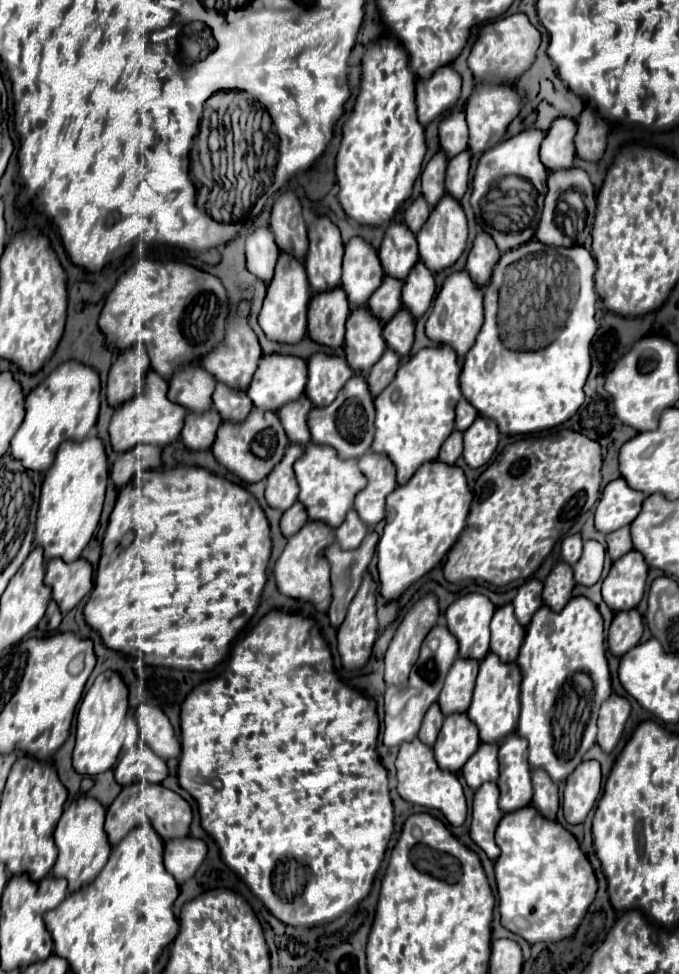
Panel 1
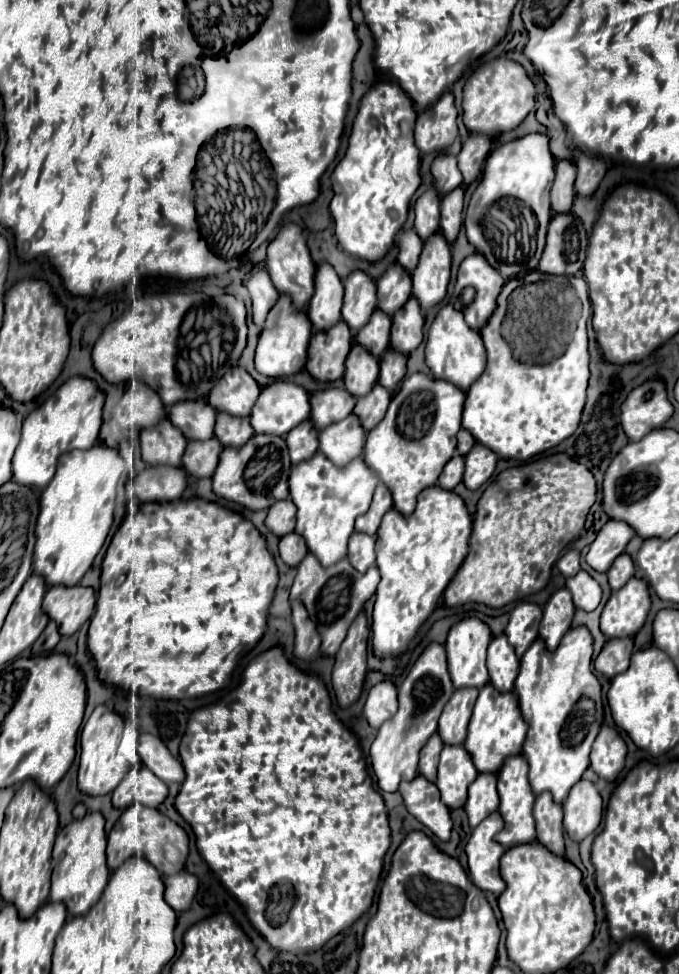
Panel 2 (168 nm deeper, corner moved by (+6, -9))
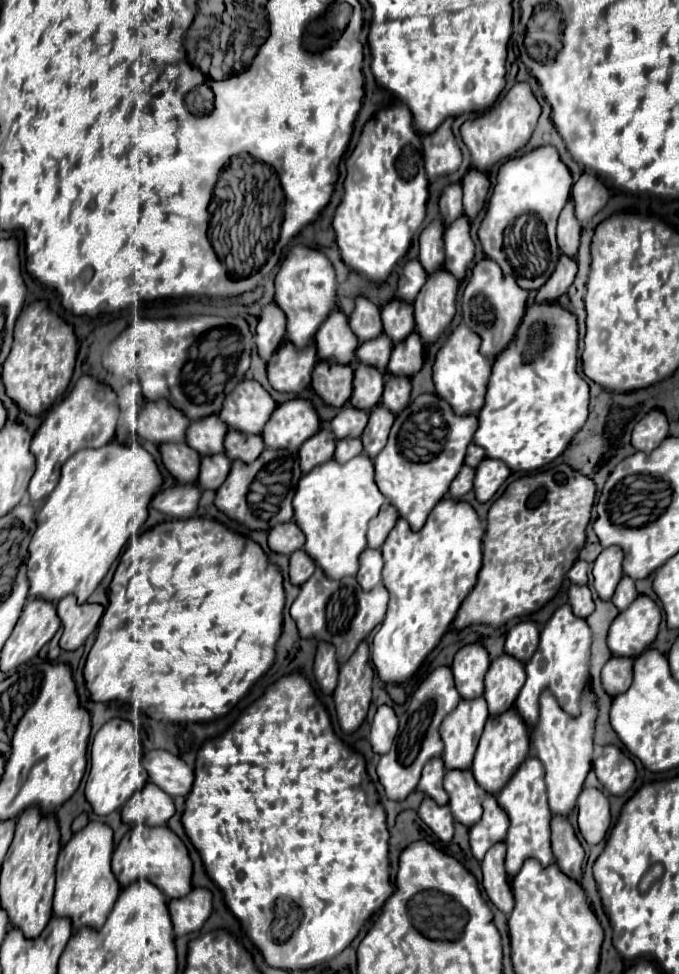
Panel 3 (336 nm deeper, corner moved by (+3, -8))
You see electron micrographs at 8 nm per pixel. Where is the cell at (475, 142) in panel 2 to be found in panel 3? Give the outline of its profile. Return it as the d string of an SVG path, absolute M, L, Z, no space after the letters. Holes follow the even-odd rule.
M468 168L466 176L462 178L462 188L464 188L464 198L462 198L464 212L470 216L470 220L474 220L478 210L484 206L488 190L490 190L486 172L482 172L478 168Z

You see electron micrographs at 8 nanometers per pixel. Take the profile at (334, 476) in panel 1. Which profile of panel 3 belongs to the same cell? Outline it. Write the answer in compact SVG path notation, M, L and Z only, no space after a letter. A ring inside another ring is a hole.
M358 454L346 464L328 460L298 480L294 494L294 520L306 536L304 550L316 560L326 576L340 580L342 576L356 576L358 556L366 548L368 520L386 504L386 496L376 486L374 464L368 454Z

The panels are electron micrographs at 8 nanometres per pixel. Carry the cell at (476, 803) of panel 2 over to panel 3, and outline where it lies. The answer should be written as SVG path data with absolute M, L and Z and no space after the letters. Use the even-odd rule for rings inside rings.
M486 794L482 802L482 818L470 828L470 846L472 854L476 860L482 860L486 850L496 844L498 840L506 838L506 828L508 828L508 816L504 808L498 804L494 794Z

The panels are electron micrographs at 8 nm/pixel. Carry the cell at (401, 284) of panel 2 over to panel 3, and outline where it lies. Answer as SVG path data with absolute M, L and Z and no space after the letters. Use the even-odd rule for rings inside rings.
M392 298L388 304L382 306L382 322L384 332L396 344L404 340L414 330L414 308L402 298Z

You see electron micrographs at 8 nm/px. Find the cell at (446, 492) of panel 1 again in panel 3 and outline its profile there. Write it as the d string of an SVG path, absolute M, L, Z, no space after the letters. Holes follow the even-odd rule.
M442 498L432 508L422 530L414 532L404 518L398 518L396 526L390 530L384 546L380 548L384 556L382 580L390 594L390 600L382 626L376 632L370 646L370 660L384 684L406 682L420 668L420 664L426 660L432 648L440 642L442 634L446 632L448 624L454 620L458 612L458 604L462 604L462 600L468 596L470 588L474 586L476 574L482 566L482 536L484 536L484 526L480 524L472 506L452 498Z

